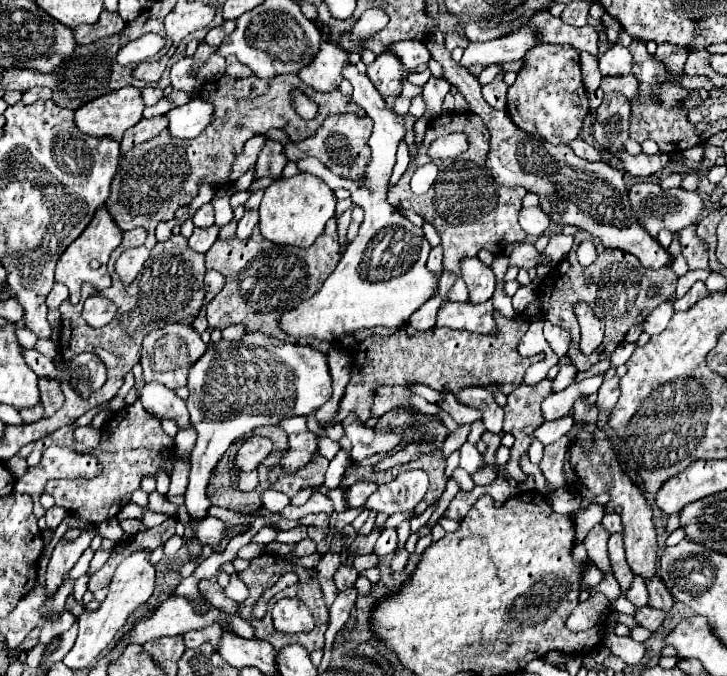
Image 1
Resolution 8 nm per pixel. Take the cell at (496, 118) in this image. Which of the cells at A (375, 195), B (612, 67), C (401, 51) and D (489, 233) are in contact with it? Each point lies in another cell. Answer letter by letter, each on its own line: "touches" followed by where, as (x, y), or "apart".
A: apart
B: apart
C: touches (427, 48)
D: touches (487, 155)

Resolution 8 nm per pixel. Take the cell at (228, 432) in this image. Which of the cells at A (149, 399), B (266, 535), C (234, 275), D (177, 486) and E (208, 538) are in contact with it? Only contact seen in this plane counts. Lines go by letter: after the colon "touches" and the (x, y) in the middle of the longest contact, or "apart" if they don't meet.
A: touches (188, 412)
B: apart
C: touches (281, 339)
D: touches (188, 476)
E: touches (200, 520)

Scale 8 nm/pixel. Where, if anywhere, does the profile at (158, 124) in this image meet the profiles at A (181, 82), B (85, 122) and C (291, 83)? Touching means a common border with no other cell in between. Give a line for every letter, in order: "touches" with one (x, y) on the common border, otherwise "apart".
A: apart
B: touches (129, 129)
C: touches (144, 141)

